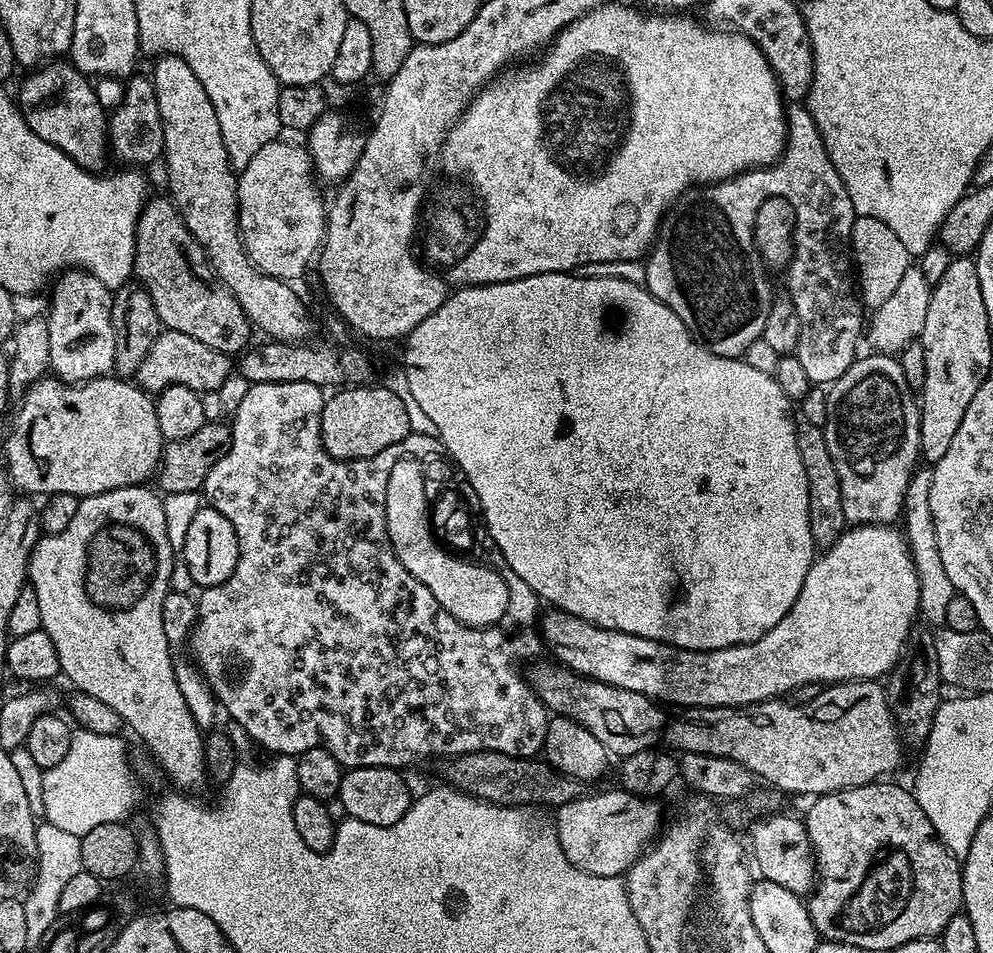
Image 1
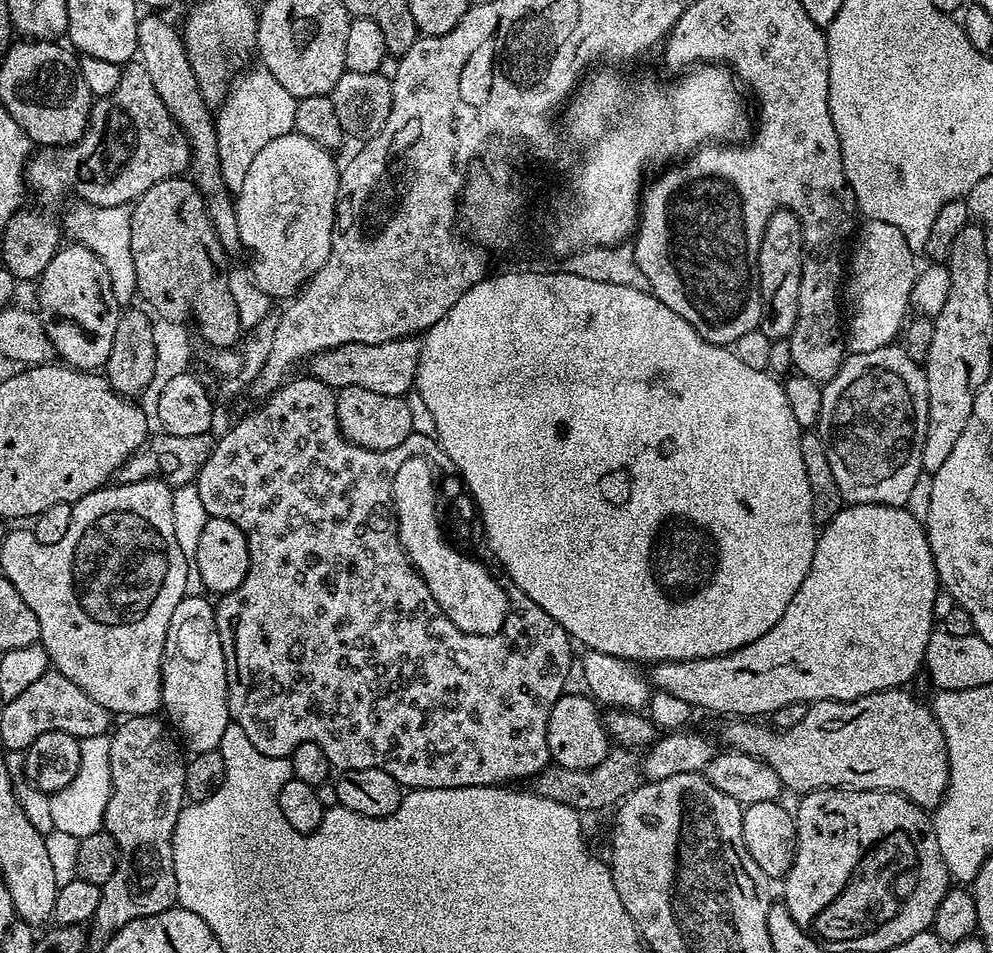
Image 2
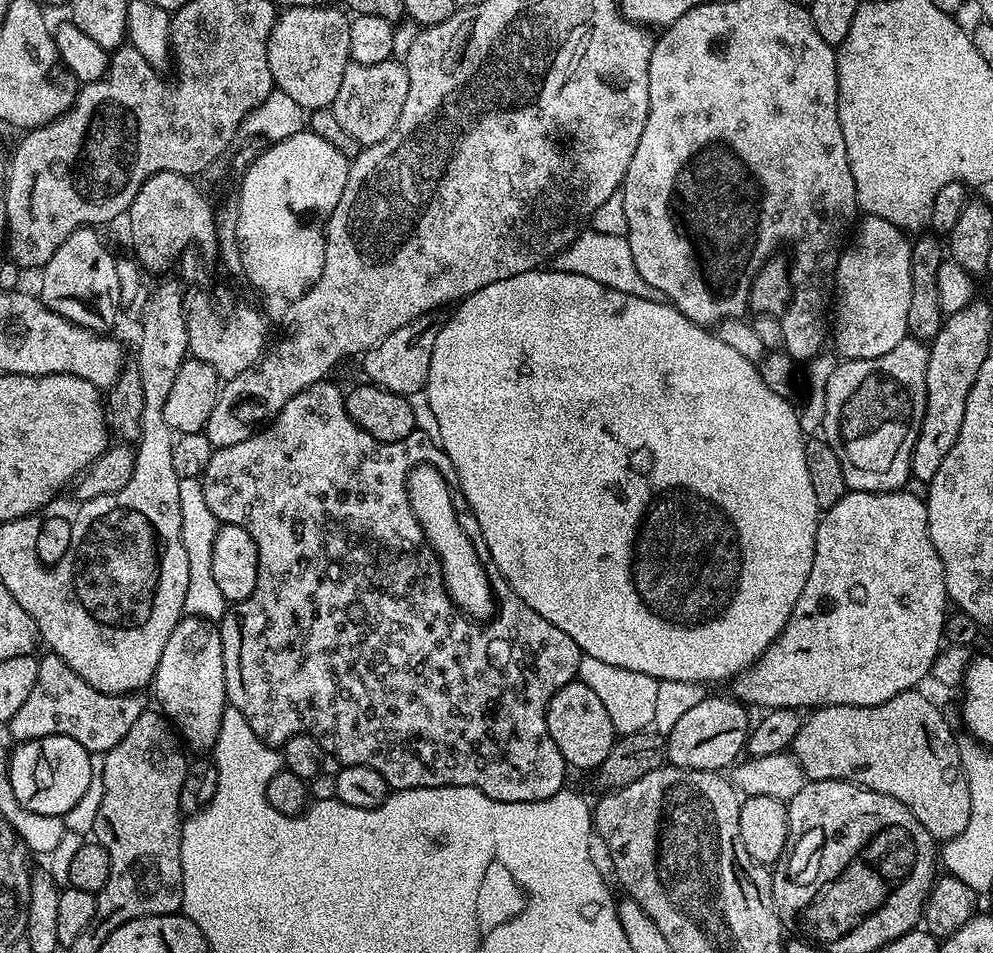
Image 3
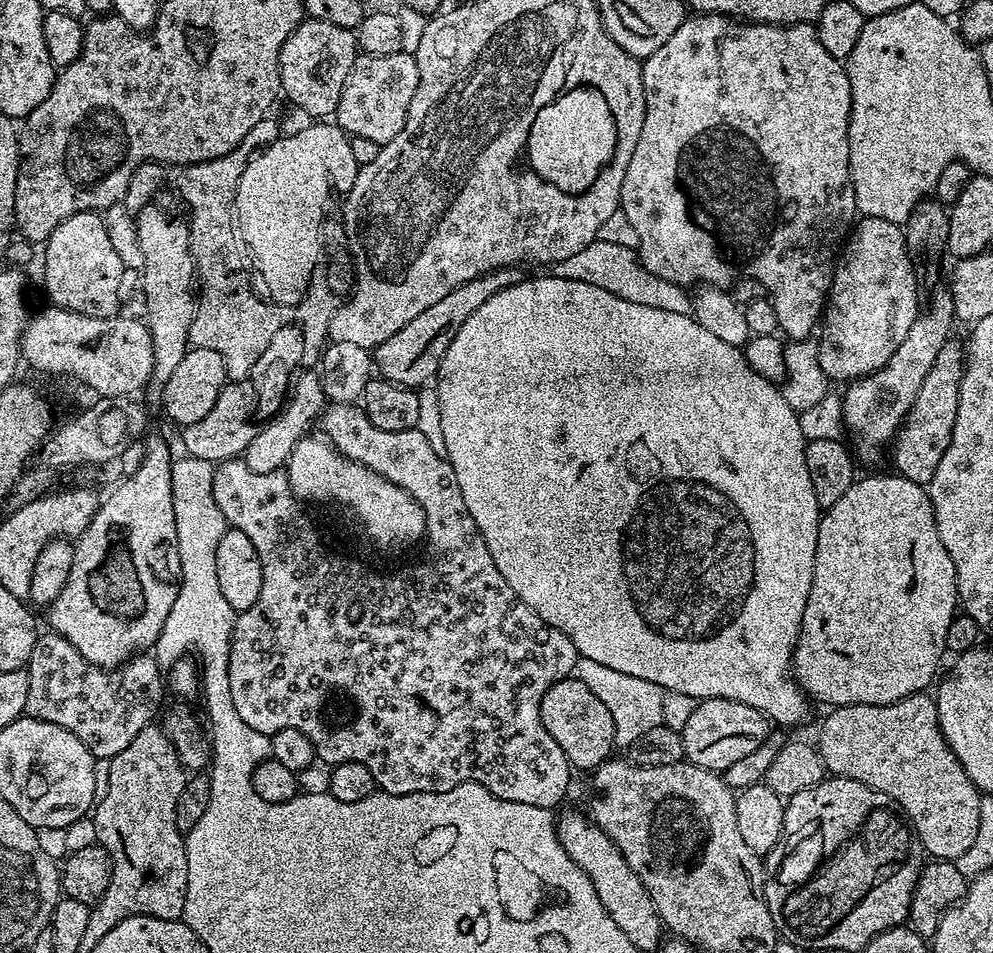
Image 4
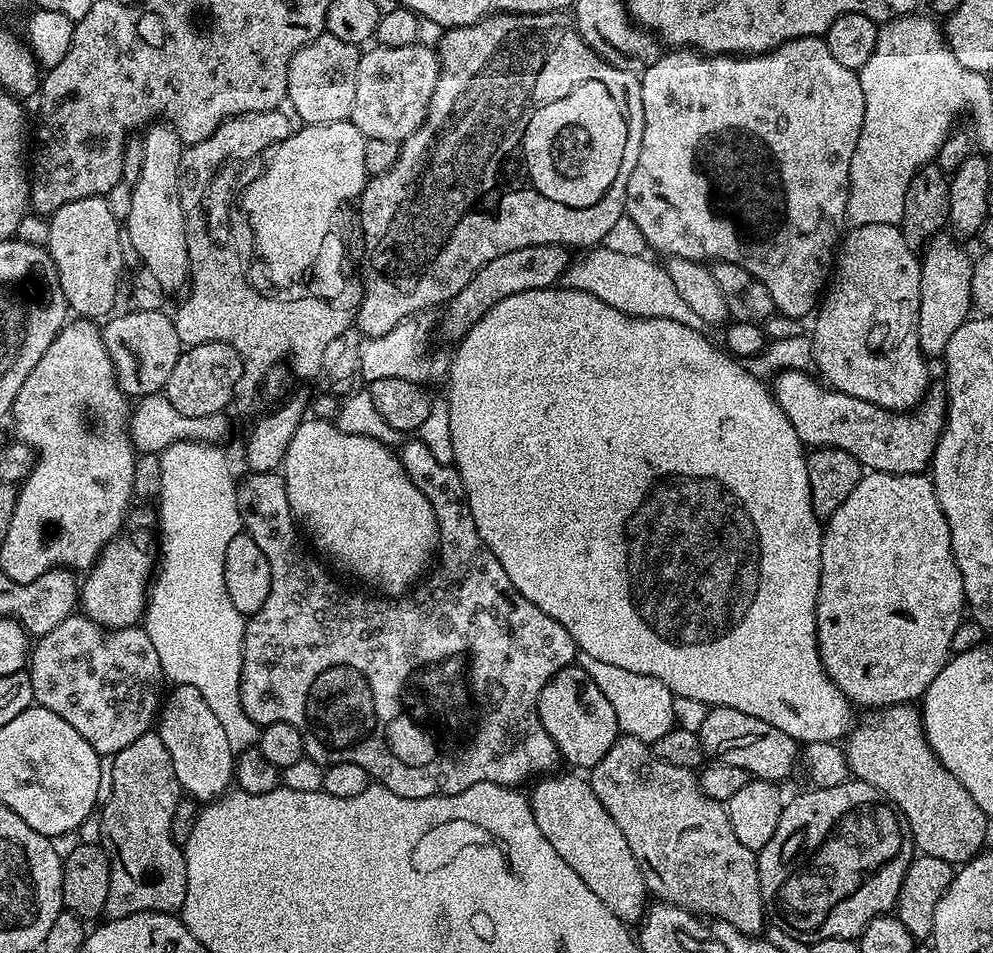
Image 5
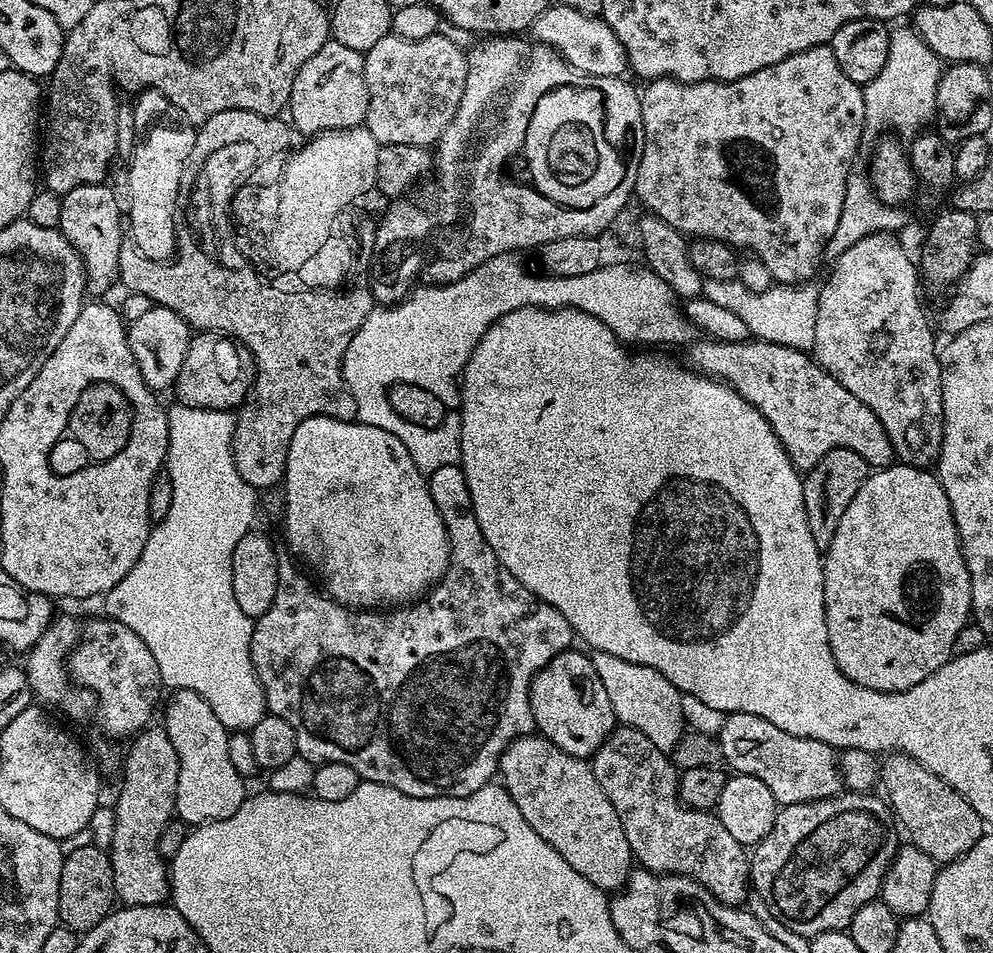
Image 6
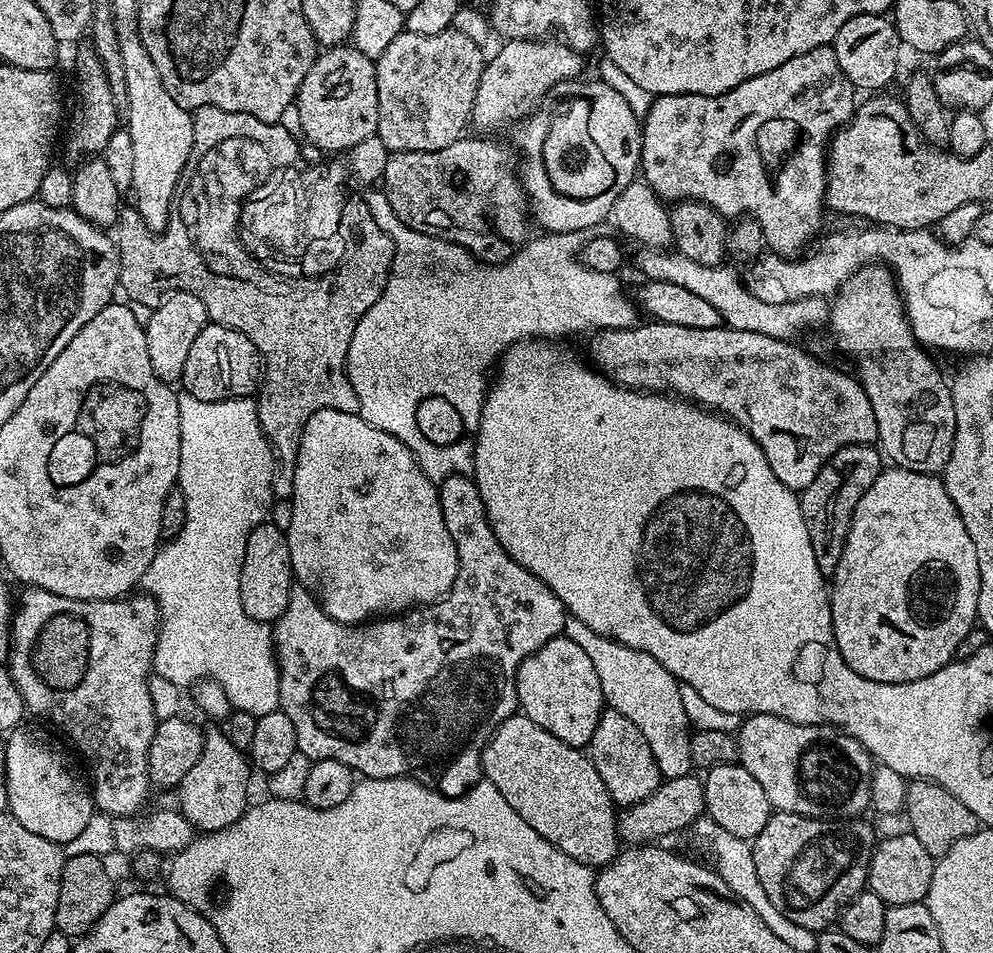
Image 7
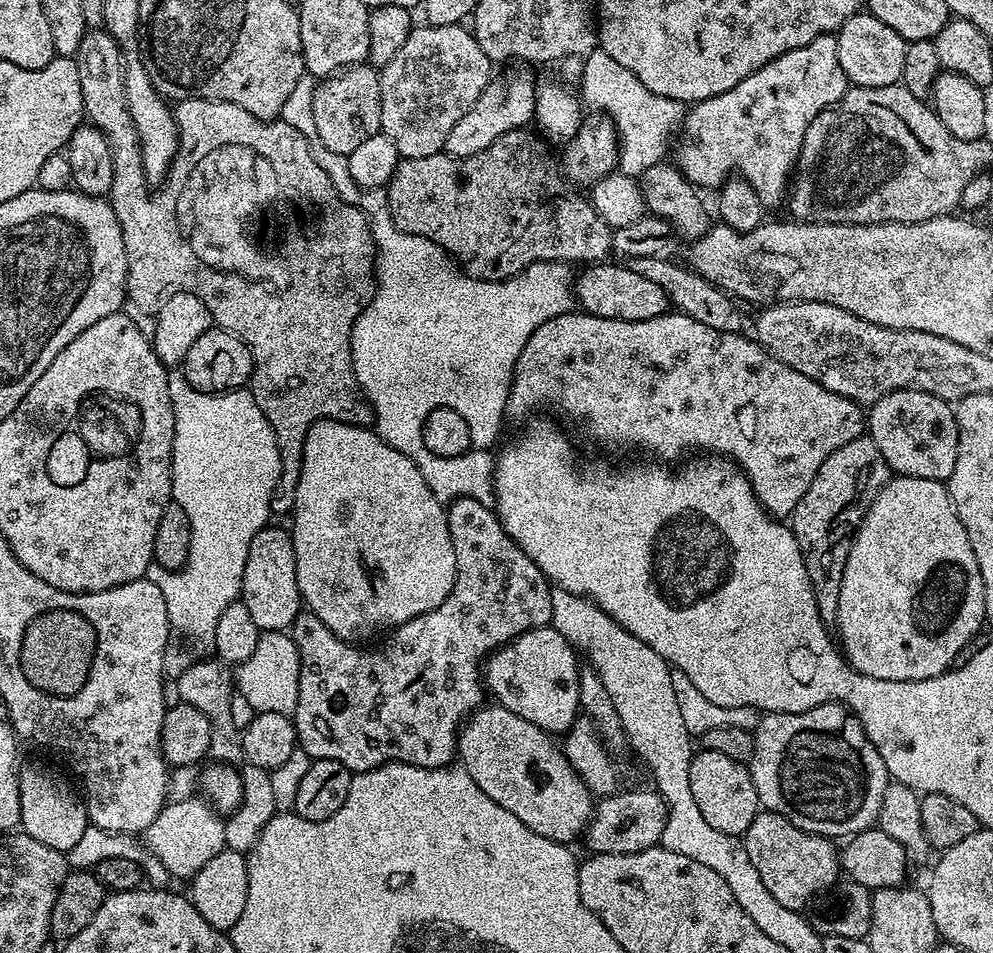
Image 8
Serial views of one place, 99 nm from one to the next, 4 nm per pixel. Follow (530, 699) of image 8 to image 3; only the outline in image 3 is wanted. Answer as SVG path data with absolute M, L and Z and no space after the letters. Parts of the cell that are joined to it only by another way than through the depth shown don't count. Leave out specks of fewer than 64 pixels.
M578 678L552 695L548 703L546 726L548 736L554 738L554 746L558 746L565 765L572 767L573 764L576 768L599 768L602 762L606 762L606 754L610 754L618 739L614 722L610 722L610 714L606 714L606 706L602 706L594 690L590 690L590 686Z

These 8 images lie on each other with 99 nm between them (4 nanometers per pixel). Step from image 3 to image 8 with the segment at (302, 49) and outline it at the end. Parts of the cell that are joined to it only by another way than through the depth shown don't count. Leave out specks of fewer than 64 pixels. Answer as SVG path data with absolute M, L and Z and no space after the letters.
M367 63L354 64L330 76L321 79L315 85L313 94L313 114L310 123L315 139L326 146L326 150L334 150L334 154L351 157L359 153L362 142L366 138L381 135L382 94L380 93L380 73Z

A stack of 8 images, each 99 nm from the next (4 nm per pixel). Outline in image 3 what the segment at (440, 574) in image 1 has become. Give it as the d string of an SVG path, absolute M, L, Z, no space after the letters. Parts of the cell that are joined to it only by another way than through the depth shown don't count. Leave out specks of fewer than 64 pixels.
M419 464L412 468L406 486L415 517L423 526L423 534L440 560L444 584L453 604L473 621L490 620L496 612L495 592L492 591L485 563L481 562L475 546L456 516L456 508L448 490L449 481L432 464Z

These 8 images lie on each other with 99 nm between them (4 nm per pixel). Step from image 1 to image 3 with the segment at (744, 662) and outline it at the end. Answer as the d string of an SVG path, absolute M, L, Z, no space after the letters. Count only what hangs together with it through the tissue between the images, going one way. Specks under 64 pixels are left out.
M910 490L898 492L853 492L845 491L842 499L834 502L821 515L820 525L816 531L814 542L814 562L810 566L810 578L806 578L806 586L802 586L802 594L798 594L798 602L794 602L794 610L786 622L786 626L778 634L774 643L764 651L763 656L752 664L747 671L740 673L731 681L731 695L745 706L757 704L761 710L773 708L795 708L797 710L815 710L830 706L878 706L890 698L903 692L913 691L923 676L932 671L932 663L942 650L944 640L944 618L950 611L950 601L946 590L946 578L942 558L938 558L938 550L934 550L934 542L930 542L928 529L928 506L921 497Z

